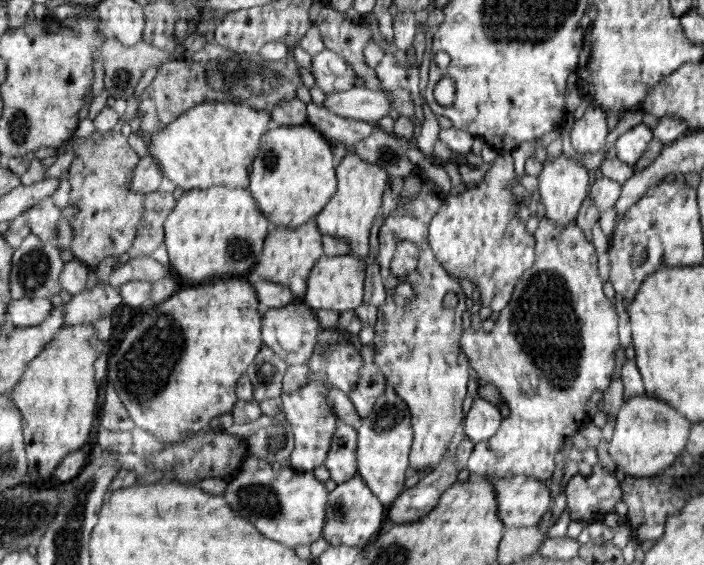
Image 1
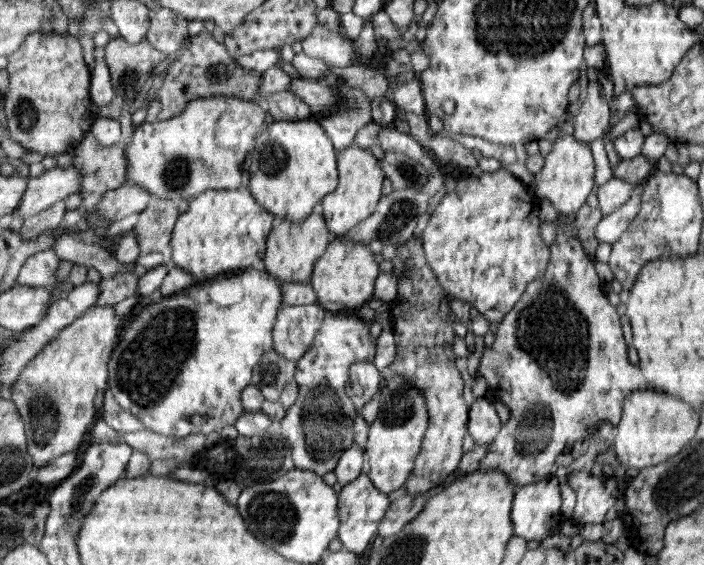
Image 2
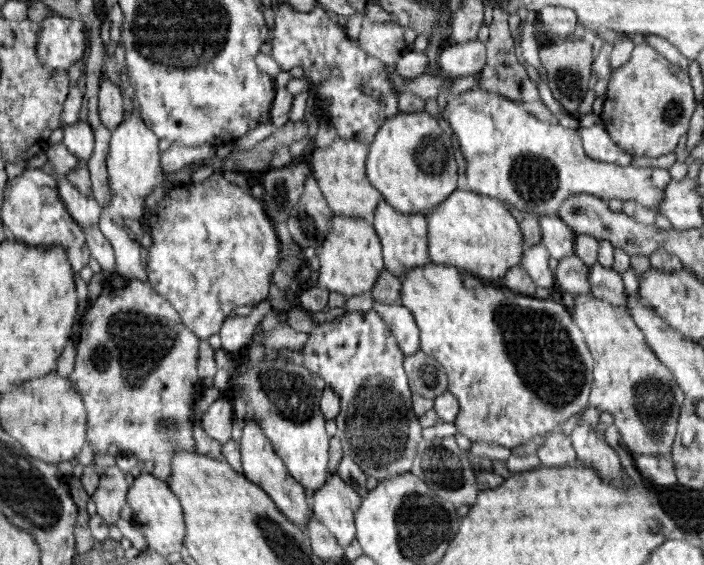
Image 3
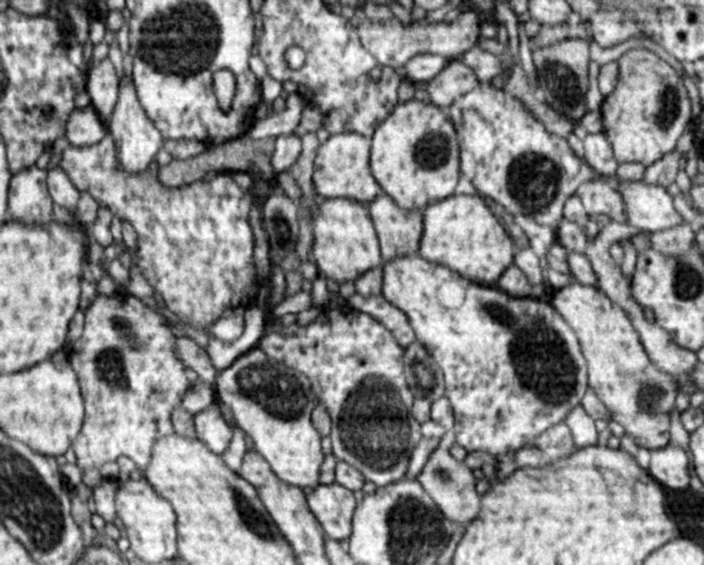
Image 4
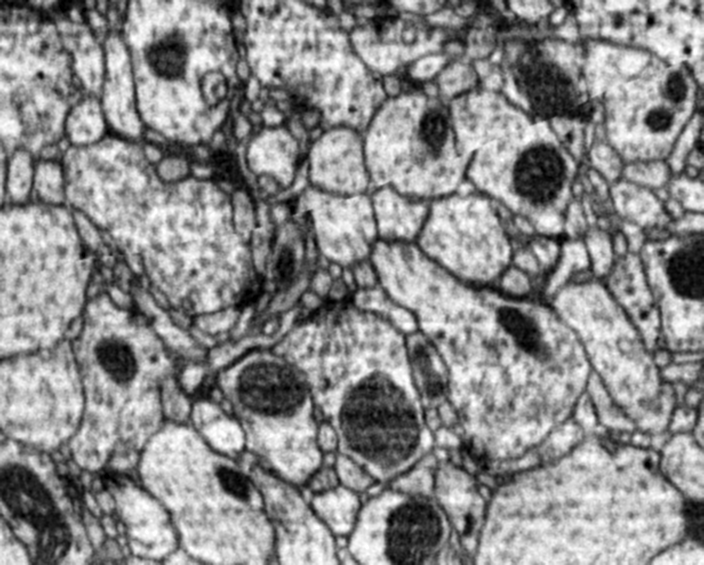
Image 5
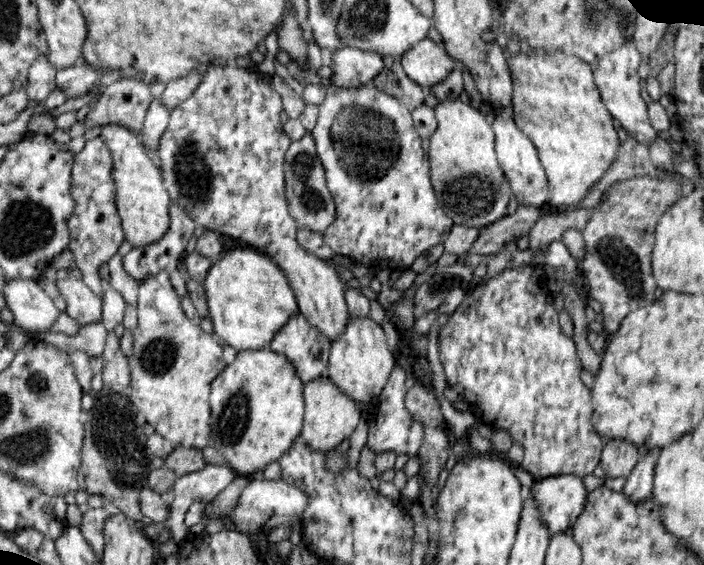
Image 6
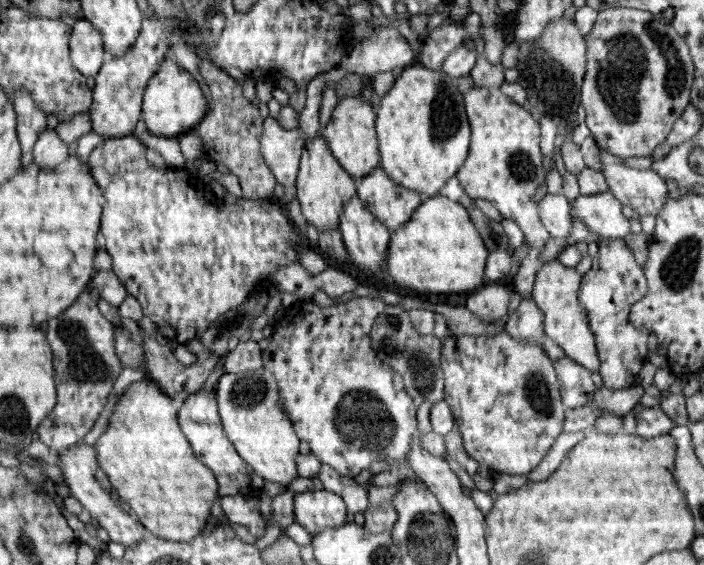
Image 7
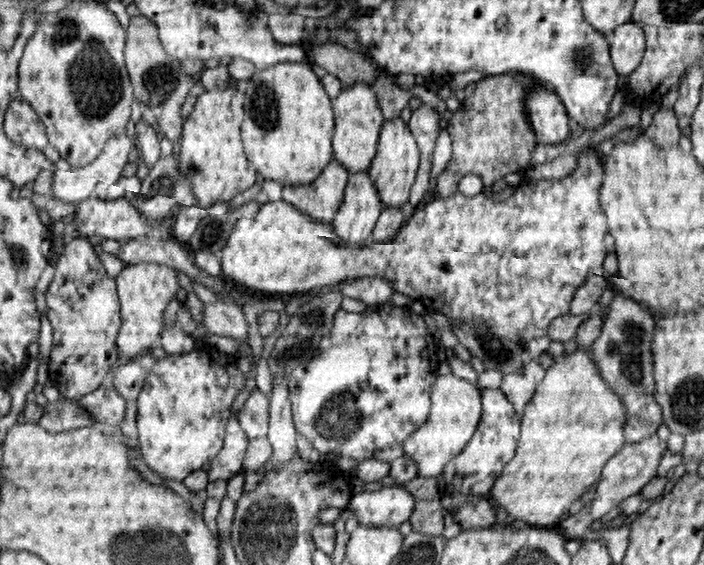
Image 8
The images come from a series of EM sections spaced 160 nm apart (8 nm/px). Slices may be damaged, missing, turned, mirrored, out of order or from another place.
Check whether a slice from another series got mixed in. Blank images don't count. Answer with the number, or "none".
none

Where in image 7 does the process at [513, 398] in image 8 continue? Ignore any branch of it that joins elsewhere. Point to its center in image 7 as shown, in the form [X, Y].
[179, 382]

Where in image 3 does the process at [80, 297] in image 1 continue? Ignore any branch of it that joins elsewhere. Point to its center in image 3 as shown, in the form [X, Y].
[574, 277]

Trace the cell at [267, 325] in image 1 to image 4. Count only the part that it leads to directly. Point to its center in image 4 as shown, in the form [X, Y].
[396, 321]

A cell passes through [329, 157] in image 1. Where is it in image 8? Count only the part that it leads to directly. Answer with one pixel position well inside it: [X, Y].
[288, 126]

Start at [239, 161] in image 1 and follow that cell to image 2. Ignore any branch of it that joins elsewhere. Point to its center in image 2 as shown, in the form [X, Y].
[206, 147]

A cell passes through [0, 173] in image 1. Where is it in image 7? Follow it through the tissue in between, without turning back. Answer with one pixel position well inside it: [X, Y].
[603, 215]

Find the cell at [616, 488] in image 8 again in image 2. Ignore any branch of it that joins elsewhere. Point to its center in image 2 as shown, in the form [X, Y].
[535, 511]

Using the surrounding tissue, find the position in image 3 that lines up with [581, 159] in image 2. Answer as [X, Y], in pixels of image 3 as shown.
[122, 159]

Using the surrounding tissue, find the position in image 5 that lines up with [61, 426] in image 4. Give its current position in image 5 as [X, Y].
[69, 424]

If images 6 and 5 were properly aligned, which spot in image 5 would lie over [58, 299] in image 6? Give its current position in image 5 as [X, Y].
[644, 204]

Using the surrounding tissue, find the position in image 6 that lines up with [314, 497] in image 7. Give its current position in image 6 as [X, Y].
[433, 80]

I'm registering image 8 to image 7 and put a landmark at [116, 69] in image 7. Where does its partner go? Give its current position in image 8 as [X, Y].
[595, 71]

